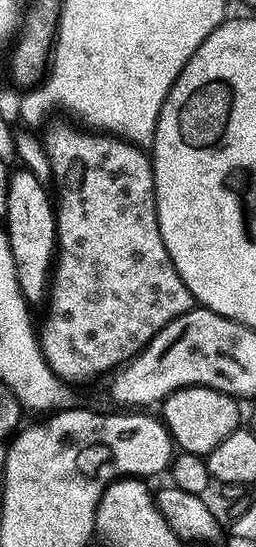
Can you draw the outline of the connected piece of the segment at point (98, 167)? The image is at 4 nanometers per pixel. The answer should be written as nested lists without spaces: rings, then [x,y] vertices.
[[[56,126],[44,138],[44,150],[48,153],[48,162],[52,165],[52,174],[60,185],[60,204],[58,200],[58,261],[54,266],[54,281],[50,286],[50,302],[52,311],[48,314],[48,323],[44,331],[38,334],[38,343],[50,368],[65,384],[71,382],[92,382],[103,374],[125,367],[133,358],[148,347],[162,332],[162,328],[170,325],[175,318],[194,309],[194,299],[186,288],[178,268],[174,268],[174,260],[170,260],[170,252],[166,252],[166,244],[162,240],[162,232],[156,215],[156,181],[152,171],[152,158],[141,147],[125,142],[123,138],[114,138],[103,132],[85,132],[83,129],[71,130],[68,126]]]

